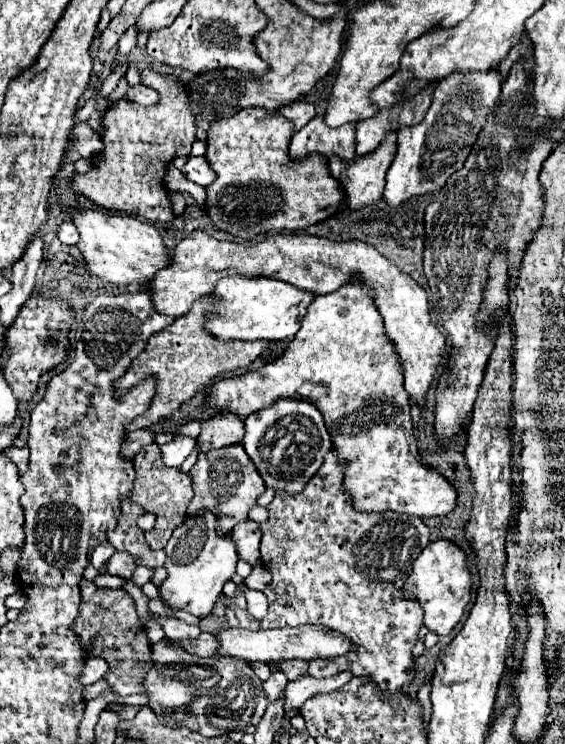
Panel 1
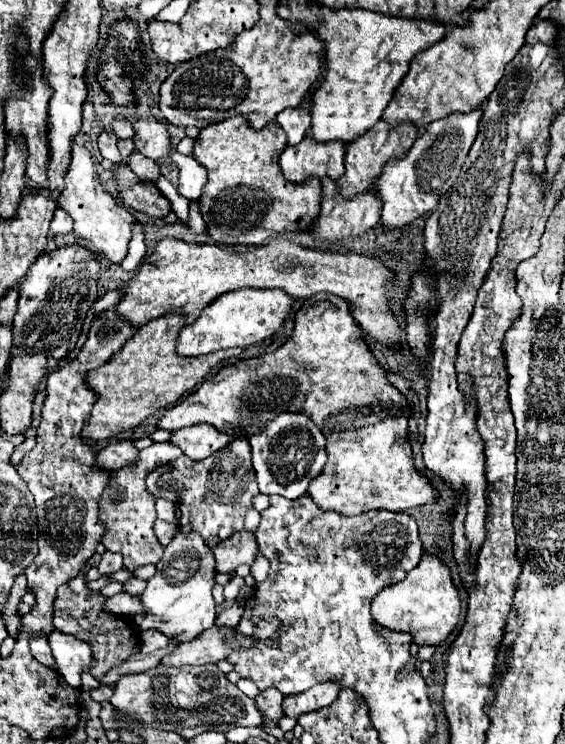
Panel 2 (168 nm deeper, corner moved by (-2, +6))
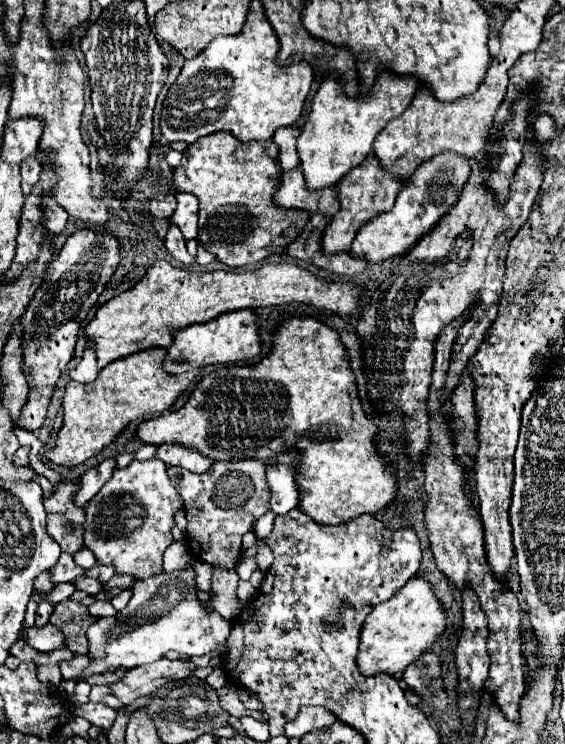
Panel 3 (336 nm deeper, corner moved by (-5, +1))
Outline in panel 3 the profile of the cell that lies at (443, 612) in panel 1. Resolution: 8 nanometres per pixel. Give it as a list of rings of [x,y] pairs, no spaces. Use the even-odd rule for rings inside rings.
[[[424,577],[410,579],[394,597],[372,607],[362,625],[358,669],[364,675],[378,671],[404,671],[412,661],[420,659],[446,633],[446,609],[436,597],[434,587]]]

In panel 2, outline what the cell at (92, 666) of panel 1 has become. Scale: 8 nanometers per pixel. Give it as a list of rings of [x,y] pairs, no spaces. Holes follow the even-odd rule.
[[[53,630],[49,636],[49,646],[59,664],[59,674],[71,688],[81,686],[81,670],[91,662],[91,648],[79,638],[67,636],[61,630]]]

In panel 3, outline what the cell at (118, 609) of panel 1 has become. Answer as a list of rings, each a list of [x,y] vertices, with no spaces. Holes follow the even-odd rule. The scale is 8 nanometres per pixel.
[[[72,599],[56,603],[50,615],[50,623],[64,633],[66,647],[78,655],[88,655],[86,631],[94,621],[96,617],[88,615],[88,609],[82,603]]]

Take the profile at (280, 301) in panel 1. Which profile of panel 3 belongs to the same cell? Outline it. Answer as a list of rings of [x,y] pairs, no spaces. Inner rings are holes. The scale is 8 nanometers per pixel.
[[[238,309],[230,313],[222,313],[216,319],[210,319],[200,325],[190,325],[174,337],[174,345],[168,347],[168,355],[164,359],[164,367],[170,373],[186,373],[194,367],[206,367],[214,363],[236,363],[258,357],[262,353],[260,341],[260,325],[254,309]]]

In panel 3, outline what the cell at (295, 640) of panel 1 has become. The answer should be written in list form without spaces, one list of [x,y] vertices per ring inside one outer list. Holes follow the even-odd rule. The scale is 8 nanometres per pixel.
[[[158,659],[150,665],[140,665],[130,669],[118,683],[110,685],[112,693],[124,703],[130,705],[138,697],[150,695],[162,687],[162,681],[178,681],[186,679],[194,673],[192,659]]]

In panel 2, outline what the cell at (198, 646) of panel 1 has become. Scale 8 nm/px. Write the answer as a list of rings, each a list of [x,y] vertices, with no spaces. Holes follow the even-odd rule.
[[[171,640],[167,648],[157,650],[157,652],[153,652],[153,654],[137,652],[137,654],[129,656],[123,664],[115,666],[115,668],[113,668],[113,672],[109,672],[109,674],[101,680],[101,684],[103,684],[103,686],[115,686],[115,682],[119,682],[119,678],[123,678],[125,674],[139,674],[139,672],[143,672],[143,670],[149,670],[149,668],[157,666],[157,664],[159,664],[159,660],[161,660],[165,654],[169,654],[175,646],[177,646],[177,642],[173,642],[173,640]]]

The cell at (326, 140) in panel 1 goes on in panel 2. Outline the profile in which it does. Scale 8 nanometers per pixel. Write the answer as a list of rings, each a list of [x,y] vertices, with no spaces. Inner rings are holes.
[[[303,138],[297,146],[289,146],[279,156],[279,166],[287,182],[303,184],[309,178],[325,178],[339,180],[345,174],[343,166],[345,146],[341,142],[315,142],[311,138]]]

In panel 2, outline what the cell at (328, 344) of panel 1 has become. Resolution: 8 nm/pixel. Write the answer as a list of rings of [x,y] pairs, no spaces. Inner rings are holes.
[[[315,294],[313,298],[305,300],[295,314],[293,334],[281,348],[277,348],[273,354],[247,358],[221,368],[183,402],[167,410],[165,416],[157,422],[157,428],[173,432],[183,426],[211,424],[219,432],[231,434],[231,438],[247,440],[251,434],[259,434],[259,430],[263,430],[263,426],[279,412],[307,414],[327,440],[327,464],[323,472],[311,480],[307,490],[307,494],[321,510],[333,510],[345,516],[357,516],[381,508],[391,512],[405,512],[409,508],[437,500],[435,488],[415,470],[413,464],[413,452],[407,440],[407,420],[411,414],[409,404],[401,392],[391,386],[387,374],[363,342],[363,334],[351,318],[349,304],[343,298],[331,294]]]

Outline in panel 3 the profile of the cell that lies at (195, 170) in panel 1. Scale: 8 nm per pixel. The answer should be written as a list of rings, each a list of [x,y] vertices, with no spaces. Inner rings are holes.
[[[188,193],[176,195],[178,207],[172,215],[172,221],[184,233],[184,239],[194,239],[198,235],[198,199]]]

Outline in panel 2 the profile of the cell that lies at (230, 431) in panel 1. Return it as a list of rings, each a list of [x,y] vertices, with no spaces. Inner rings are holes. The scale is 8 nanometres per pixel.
[[[195,424],[187,428],[179,428],[171,434],[171,444],[179,446],[185,456],[193,458],[195,462],[211,456],[213,452],[221,450],[231,442],[227,434],[217,432],[213,426],[207,424]]]

